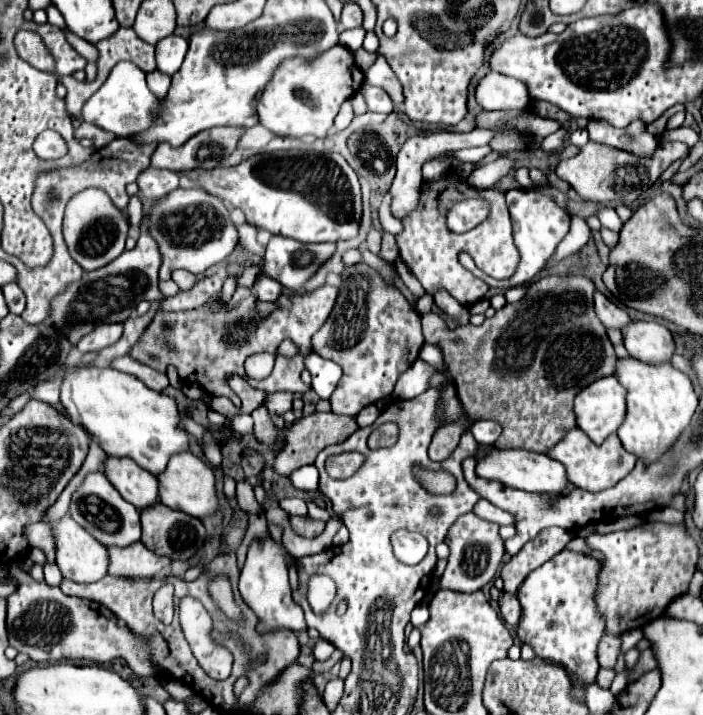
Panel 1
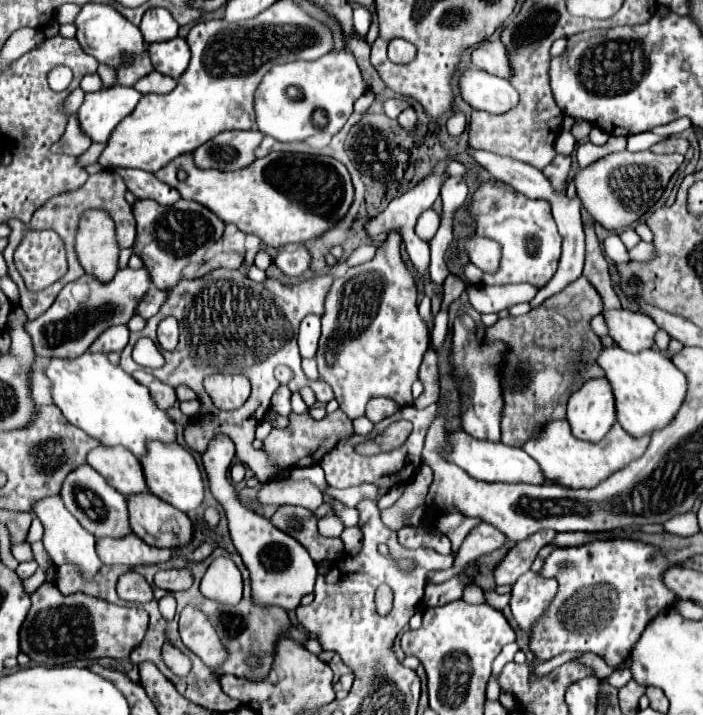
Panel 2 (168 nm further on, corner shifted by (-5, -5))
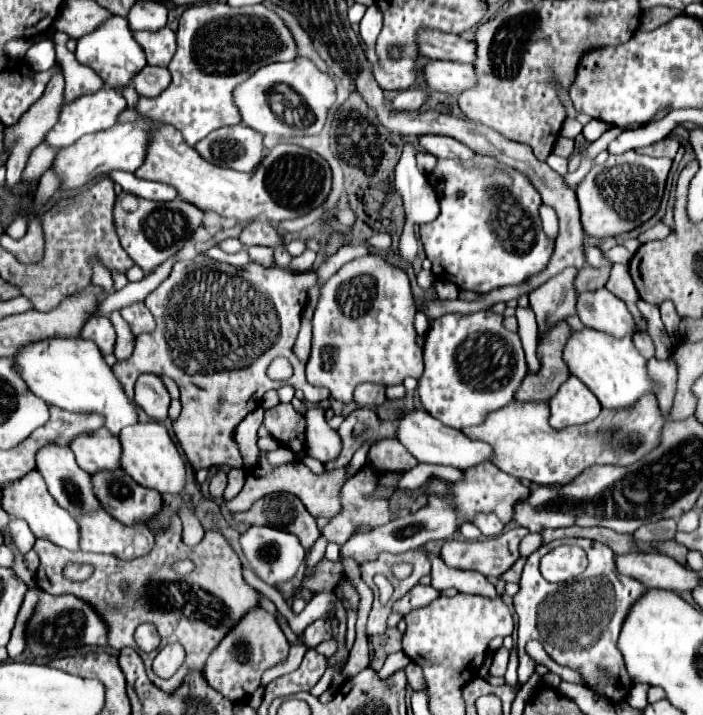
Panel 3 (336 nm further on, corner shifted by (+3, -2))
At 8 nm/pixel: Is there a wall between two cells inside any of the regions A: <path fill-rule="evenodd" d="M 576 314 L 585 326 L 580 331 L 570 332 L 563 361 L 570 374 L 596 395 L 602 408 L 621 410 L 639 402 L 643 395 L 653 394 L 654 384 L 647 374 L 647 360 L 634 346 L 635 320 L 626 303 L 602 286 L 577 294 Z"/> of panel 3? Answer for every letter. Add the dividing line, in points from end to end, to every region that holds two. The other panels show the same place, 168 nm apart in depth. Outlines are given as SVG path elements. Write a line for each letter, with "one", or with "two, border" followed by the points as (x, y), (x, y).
A: two, border (584, 326), (605, 331), (616, 337), (632, 336)

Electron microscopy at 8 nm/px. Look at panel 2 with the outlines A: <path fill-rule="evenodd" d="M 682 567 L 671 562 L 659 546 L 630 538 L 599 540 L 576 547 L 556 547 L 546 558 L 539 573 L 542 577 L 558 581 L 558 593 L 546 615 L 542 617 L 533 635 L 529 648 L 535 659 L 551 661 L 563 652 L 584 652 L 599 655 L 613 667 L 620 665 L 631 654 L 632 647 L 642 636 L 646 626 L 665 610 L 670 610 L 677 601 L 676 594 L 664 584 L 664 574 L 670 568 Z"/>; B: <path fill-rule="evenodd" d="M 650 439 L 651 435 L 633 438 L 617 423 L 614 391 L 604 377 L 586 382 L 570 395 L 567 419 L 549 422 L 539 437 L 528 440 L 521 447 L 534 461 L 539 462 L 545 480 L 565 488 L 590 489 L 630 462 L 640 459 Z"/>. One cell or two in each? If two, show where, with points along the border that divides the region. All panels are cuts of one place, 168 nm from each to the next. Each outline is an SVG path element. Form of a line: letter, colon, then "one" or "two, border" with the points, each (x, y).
A: one
B: two, border (567, 419), (571, 433), (574, 436), (592, 442), (602, 439), (616, 422)

